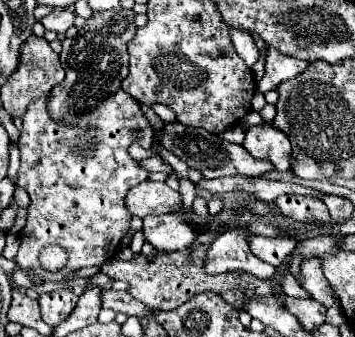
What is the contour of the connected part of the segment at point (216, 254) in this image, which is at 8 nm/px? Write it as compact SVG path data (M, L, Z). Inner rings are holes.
M236 220L230 230L220 234L206 256L206 272L208 274L222 274L232 270L244 270L254 274L260 280L272 280L274 278L274 266L250 256L250 230L246 220Z

